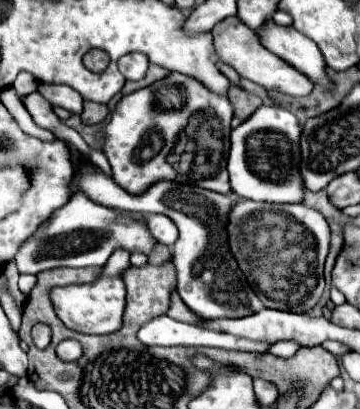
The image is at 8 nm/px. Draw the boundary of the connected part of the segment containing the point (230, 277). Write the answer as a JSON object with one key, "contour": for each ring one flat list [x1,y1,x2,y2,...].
{"contour":[[82,165,80,179,72,181,72,191,76,193,78,189,82,189,92,201,100,205,120,211,138,211,144,215,164,213,176,223,180,239,174,243,172,259,178,271,178,295,196,315,204,319,246,317,266,309,230,253,226,223,232,199,228,195,170,181,154,183,154,187,148,187,142,195,130,195,128,191,122,191,122,187,118,187,118,183,114,183,110,177,106,177,96,165]]}

